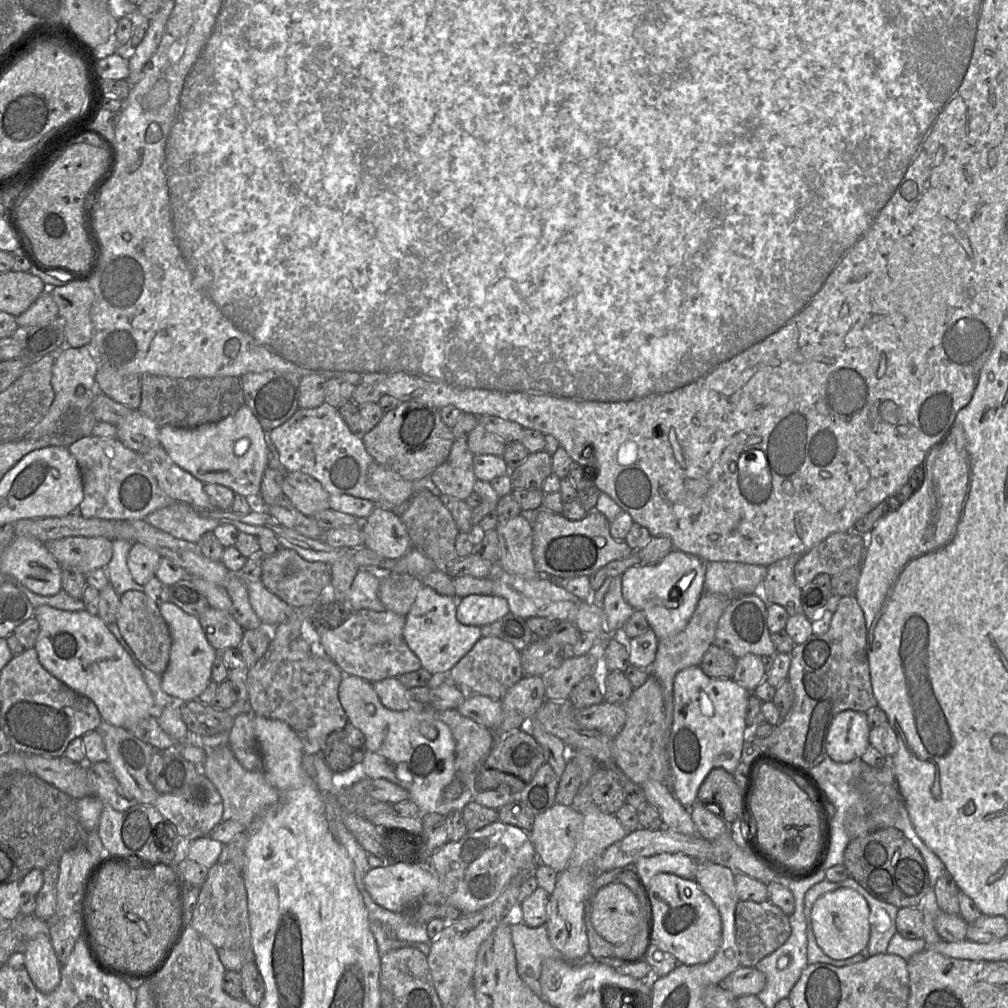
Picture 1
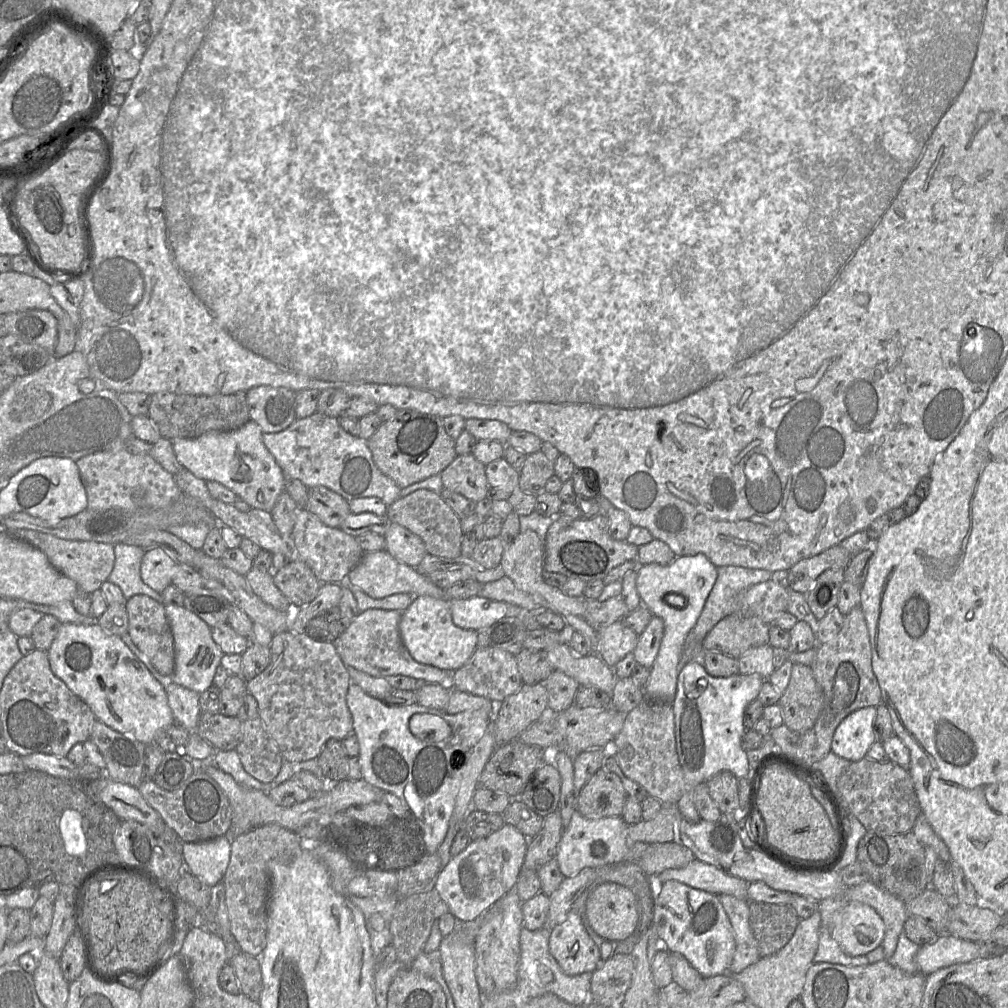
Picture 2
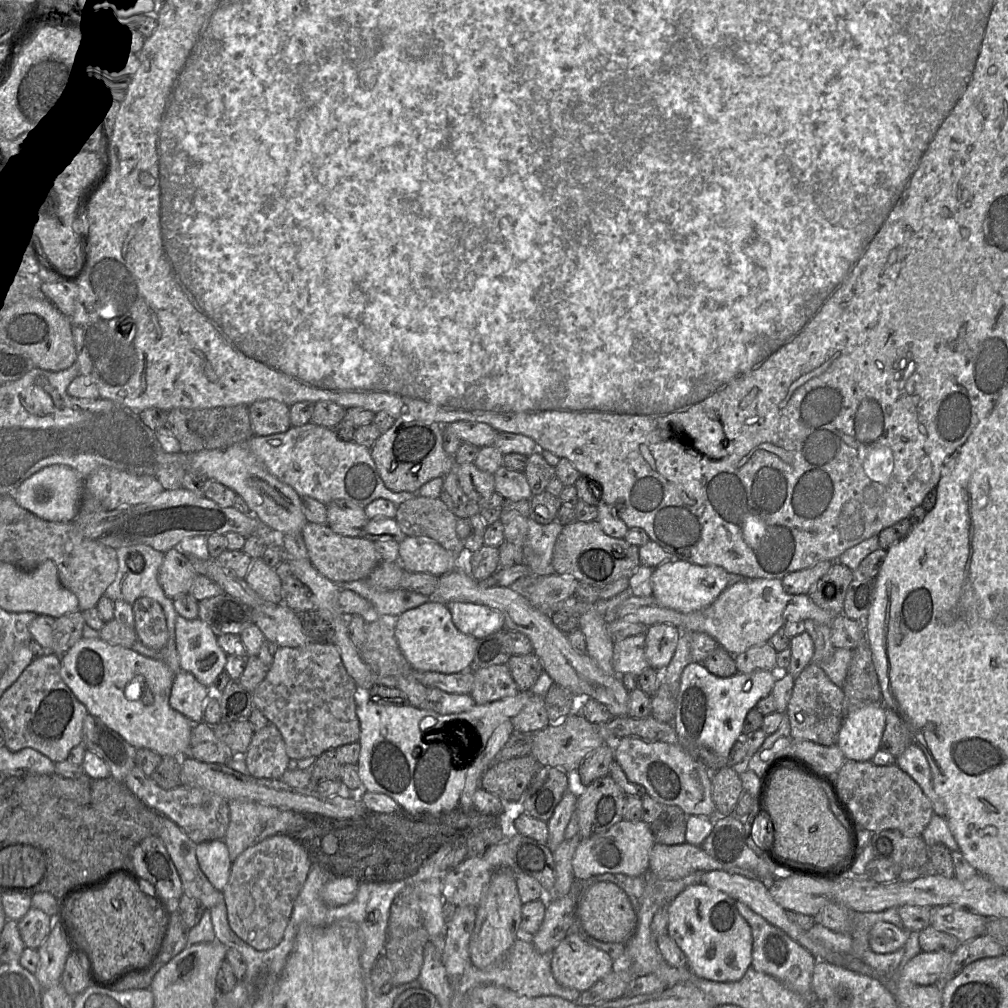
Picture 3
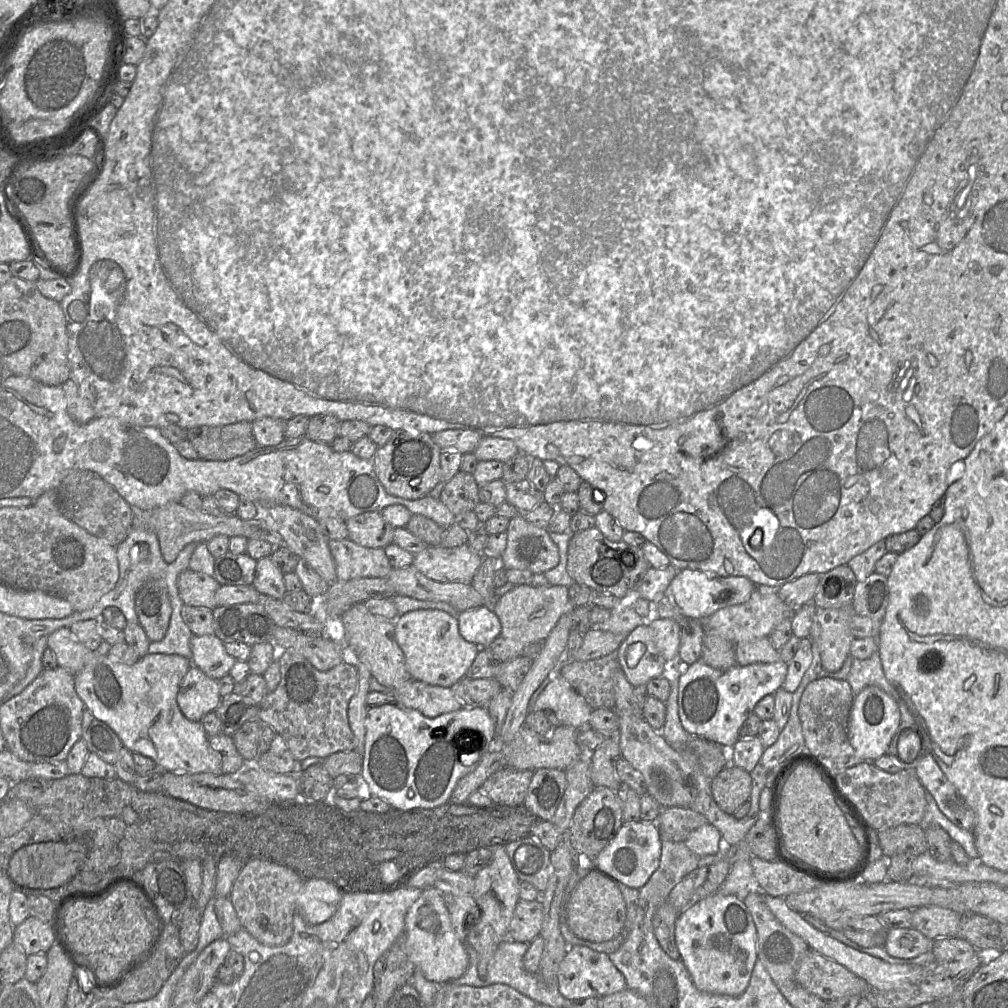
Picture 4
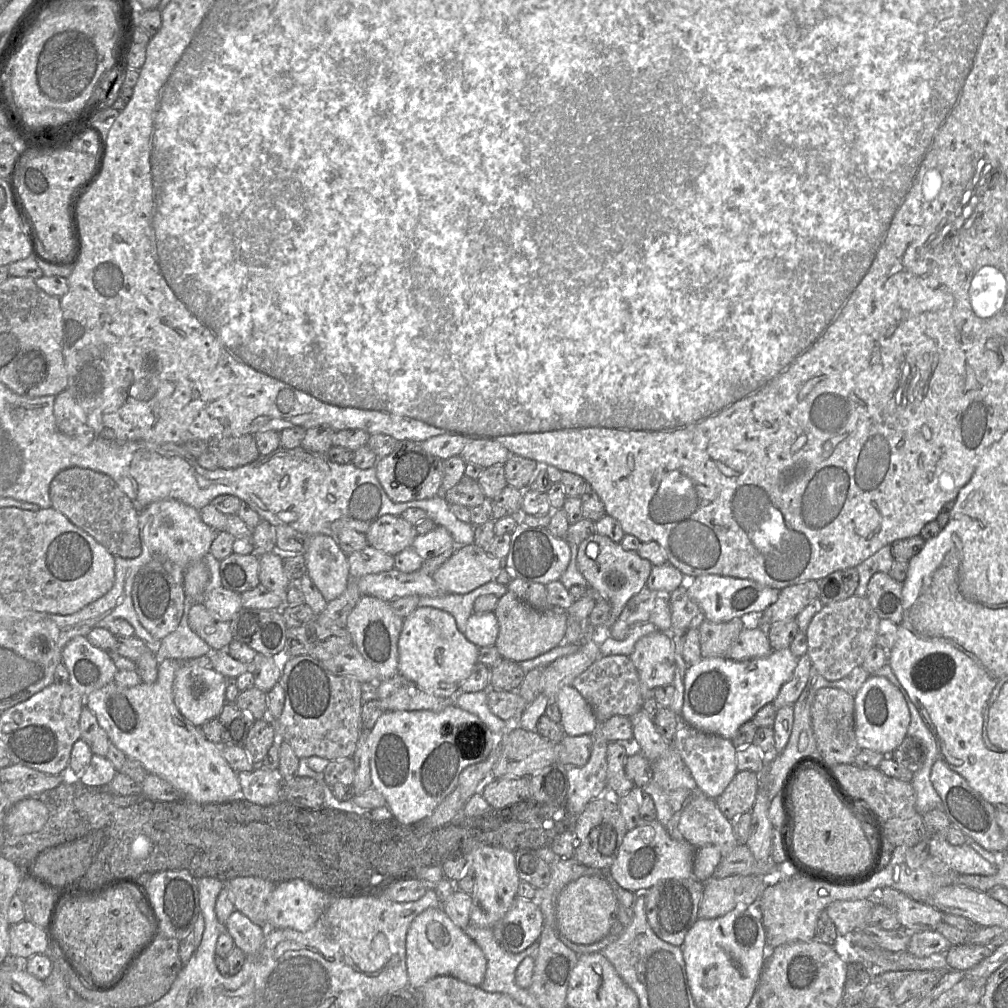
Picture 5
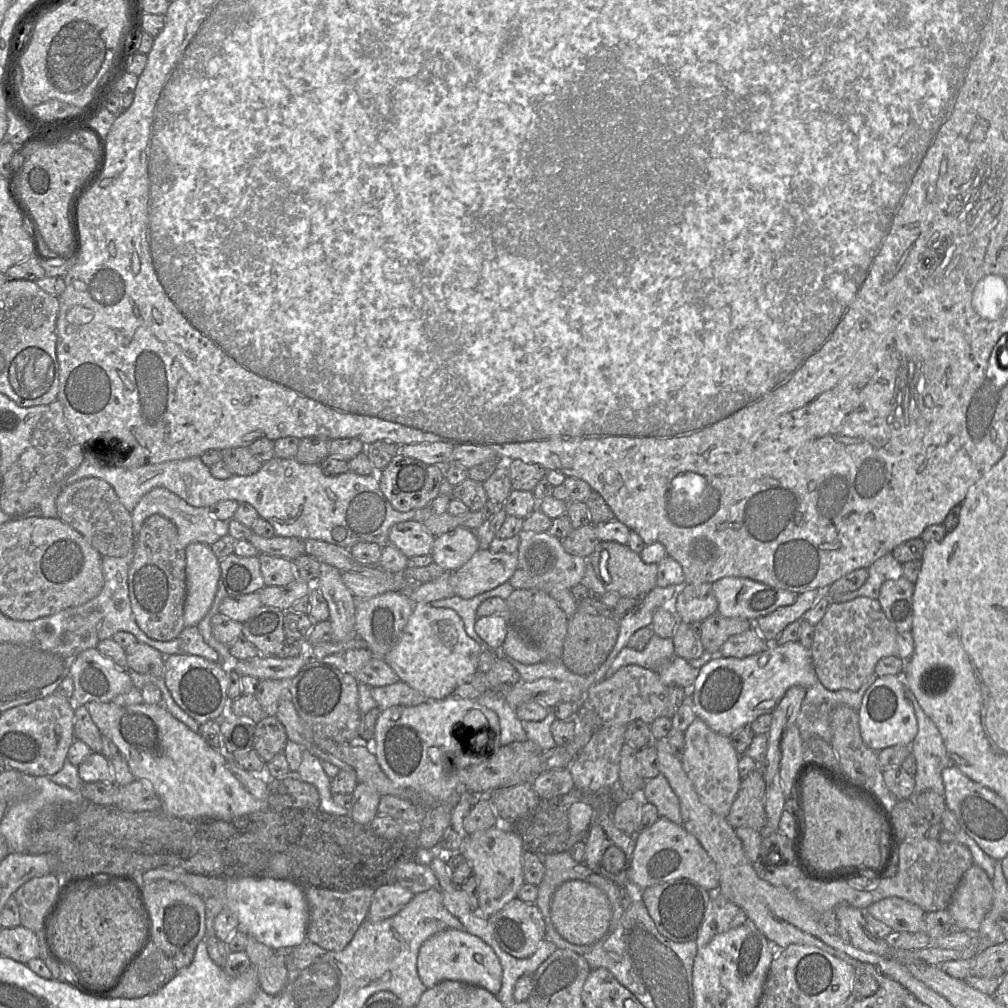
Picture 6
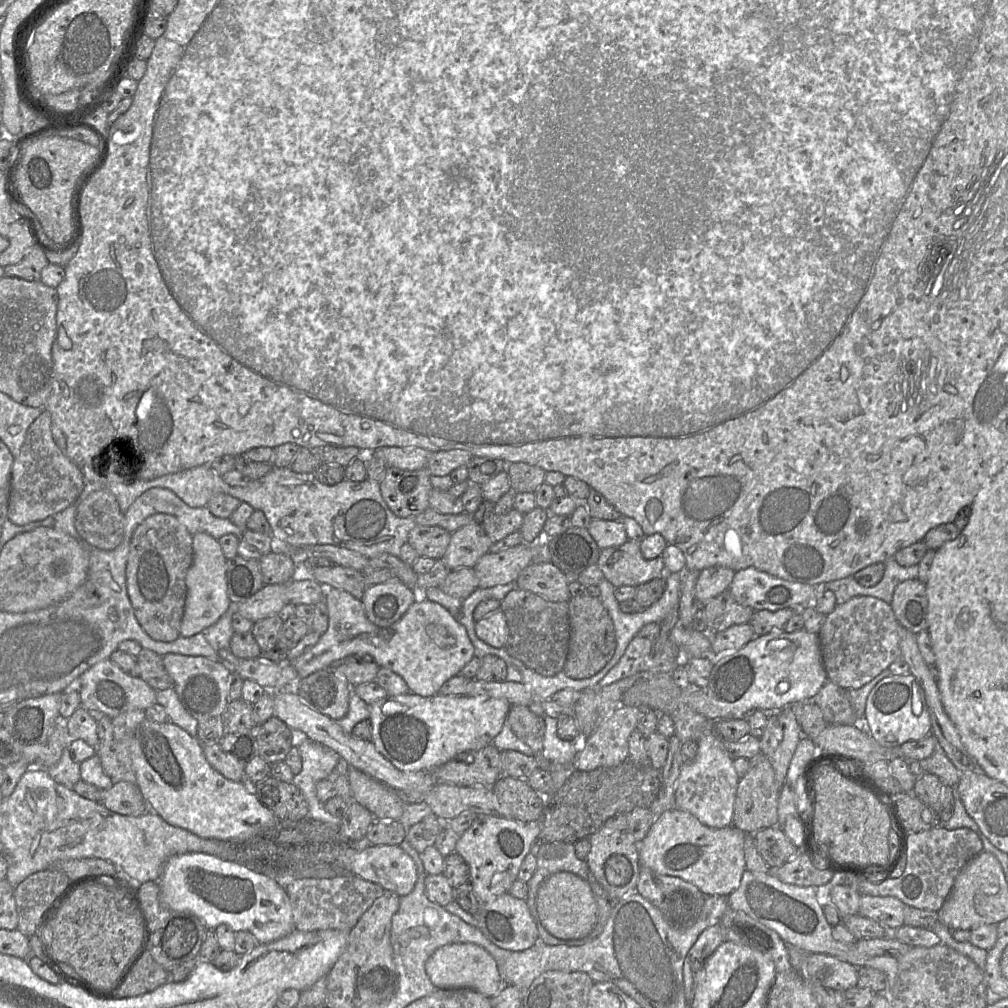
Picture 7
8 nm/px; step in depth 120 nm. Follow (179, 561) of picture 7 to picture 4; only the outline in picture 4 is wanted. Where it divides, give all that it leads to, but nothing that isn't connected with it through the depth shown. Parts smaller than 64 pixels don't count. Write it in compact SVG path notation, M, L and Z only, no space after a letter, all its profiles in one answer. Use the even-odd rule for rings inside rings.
M147 580L135 595L139 624L151 642L161 641L169 627L172 606L165 580Z

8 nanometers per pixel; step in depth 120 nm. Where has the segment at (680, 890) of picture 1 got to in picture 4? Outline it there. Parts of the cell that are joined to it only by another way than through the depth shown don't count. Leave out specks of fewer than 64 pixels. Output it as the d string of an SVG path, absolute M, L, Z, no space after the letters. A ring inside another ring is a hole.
M715 893L685 909L676 921L675 941L698 990L738 996L748 987L758 960L757 930L743 900Z

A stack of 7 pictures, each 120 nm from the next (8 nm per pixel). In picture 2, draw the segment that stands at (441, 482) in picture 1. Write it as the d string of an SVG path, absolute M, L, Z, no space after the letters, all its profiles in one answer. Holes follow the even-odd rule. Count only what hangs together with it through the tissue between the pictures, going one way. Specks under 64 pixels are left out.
M473 454L457 455L439 475L444 488L464 496L473 503L488 495L490 486L487 482L485 465Z

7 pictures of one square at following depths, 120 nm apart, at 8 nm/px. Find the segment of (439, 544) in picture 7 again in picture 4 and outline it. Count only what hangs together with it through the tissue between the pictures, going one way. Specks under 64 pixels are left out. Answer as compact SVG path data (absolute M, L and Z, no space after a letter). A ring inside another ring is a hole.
M365 512L345 521L348 539L369 548L385 548L393 542L392 527L380 512Z

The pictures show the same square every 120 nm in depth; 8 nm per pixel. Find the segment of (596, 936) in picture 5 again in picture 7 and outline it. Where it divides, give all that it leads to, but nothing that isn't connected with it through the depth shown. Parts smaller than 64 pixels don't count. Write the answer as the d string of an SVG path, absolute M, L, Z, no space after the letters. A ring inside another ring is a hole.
M568 871L556 872L541 884L537 892L536 907L542 926L552 936L562 940L586 937L597 922L597 904L590 884Z

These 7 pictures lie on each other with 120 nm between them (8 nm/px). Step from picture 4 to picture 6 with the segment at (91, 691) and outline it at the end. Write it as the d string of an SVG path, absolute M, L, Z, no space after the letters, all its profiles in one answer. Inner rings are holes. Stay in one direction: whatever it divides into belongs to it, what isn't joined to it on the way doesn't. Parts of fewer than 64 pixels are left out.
M91 701L85 704L102 735L110 738L126 759L137 780L149 782L162 802L162 811L177 818L211 818L233 820L268 807L266 801L254 798L227 766L226 754L209 746L199 732L192 731L176 719L163 704L140 703L120 706L111 702Z

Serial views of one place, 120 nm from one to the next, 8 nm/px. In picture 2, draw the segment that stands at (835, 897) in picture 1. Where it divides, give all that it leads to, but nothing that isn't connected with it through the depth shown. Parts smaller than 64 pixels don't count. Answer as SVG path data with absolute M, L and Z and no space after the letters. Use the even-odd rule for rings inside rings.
M848 903L833 914L831 937L851 956L866 955L881 946L885 924L870 905Z

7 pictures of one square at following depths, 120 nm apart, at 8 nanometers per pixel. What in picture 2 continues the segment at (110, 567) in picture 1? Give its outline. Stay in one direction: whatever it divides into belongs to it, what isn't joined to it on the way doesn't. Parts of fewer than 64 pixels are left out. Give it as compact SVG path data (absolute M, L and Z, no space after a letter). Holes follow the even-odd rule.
M123 543L115 545L115 563L108 580L121 589L127 600L134 595L147 595L163 604L161 594L146 585L141 578L140 567L146 550Z

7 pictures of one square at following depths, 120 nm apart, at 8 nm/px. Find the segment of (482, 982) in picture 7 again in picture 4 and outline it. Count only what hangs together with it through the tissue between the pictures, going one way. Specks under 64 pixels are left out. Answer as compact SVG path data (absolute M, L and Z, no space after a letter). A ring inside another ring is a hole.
M435 887L423 889L405 915L404 944L408 958L416 970L435 984L442 985L460 978L469 965L464 943L457 937L447 910L443 893Z

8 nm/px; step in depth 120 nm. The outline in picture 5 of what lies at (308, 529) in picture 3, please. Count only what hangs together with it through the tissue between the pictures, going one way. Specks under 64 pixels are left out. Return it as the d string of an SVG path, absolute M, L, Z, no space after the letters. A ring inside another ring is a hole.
M368 545L347 555L349 574L357 579L367 574L389 571L394 568L394 556Z

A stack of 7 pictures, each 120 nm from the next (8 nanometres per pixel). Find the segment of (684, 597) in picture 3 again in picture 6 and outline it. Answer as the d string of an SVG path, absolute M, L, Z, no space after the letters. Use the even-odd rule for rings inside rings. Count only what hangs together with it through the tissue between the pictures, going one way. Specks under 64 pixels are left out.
M726 576L712 583L718 602L717 612L724 617L756 620L781 606L793 604L798 594L750 578Z

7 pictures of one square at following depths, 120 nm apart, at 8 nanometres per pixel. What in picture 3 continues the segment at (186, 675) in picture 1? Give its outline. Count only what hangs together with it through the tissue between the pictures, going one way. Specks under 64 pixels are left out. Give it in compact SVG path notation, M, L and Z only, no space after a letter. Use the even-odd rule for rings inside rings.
M178 614L175 634L181 669L193 674L206 687L214 685L217 677L225 669L228 655L219 646L217 636L211 628L201 619L188 620Z

